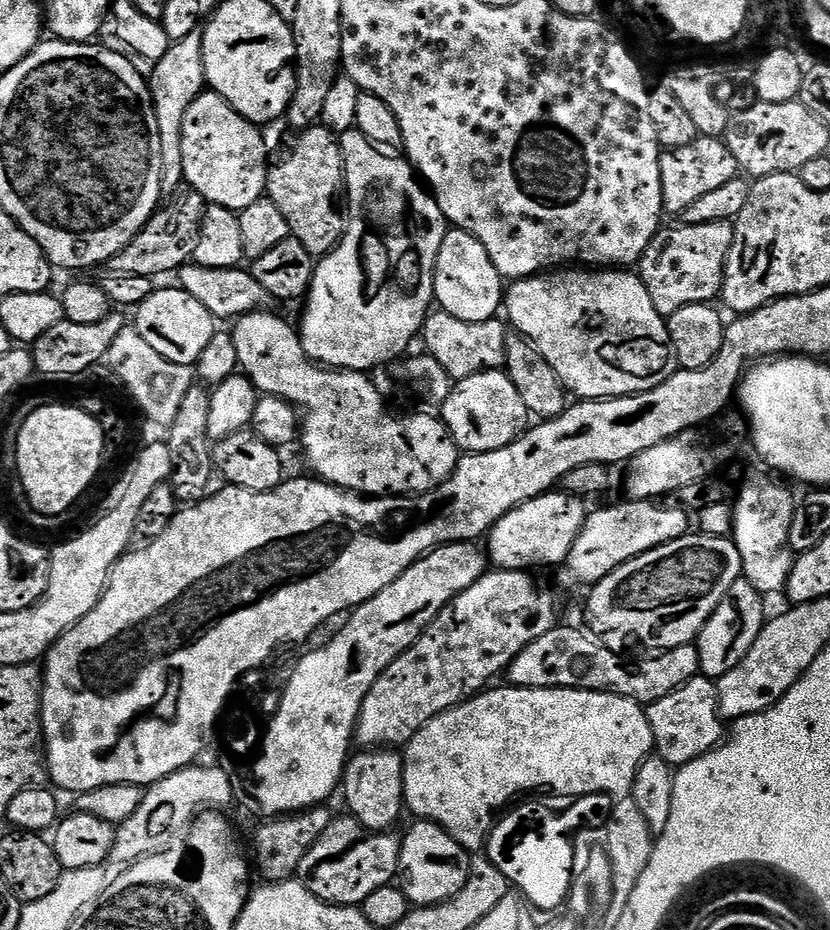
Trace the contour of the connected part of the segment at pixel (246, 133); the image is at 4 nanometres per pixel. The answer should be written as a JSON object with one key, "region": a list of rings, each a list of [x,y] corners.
{"region":[[[205,90],[182,122],[182,170],[184,184],[198,190],[208,204],[226,206],[240,213],[258,202],[268,187],[270,155],[259,127],[234,111],[217,92]]]}

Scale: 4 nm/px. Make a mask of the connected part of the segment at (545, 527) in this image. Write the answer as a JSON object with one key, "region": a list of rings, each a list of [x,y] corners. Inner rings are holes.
{"region":[[[553,490],[520,504],[510,510],[492,527],[486,537],[486,556],[497,569],[505,568],[522,572],[532,570],[535,564],[544,564],[550,560],[563,563],[572,548],[573,541],[584,525],[586,515],[585,501],[573,498],[563,491]]]}

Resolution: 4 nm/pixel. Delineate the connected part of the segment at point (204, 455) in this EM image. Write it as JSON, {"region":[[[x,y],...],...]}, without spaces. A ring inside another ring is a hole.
{"region":[[[193,386],[186,390],[186,398],[182,398],[182,407],[174,418],[174,422],[167,425],[166,443],[170,450],[170,466],[172,473],[168,476],[168,483],[172,485],[177,501],[181,505],[197,504],[199,500],[209,495],[213,487],[214,469],[212,466],[213,441],[208,439],[206,418],[210,418],[211,391],[204,386]]]}

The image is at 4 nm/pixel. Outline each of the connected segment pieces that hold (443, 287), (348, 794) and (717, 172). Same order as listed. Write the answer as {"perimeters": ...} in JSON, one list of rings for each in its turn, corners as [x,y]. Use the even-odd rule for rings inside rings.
{"perimeters":[[[[449,227],[442,238],[434,274],[434,300],[443,311],[466,323],[482,323],[497,318],[506,295],[506,284],[500,271],[490,262],[486,246],[466,234],[466,230]]],[[[360,750],[360,753],[358,752],[344,766],[342,793],[344,792],[344,800],[348,803],[347,811],[353,820],[358,821],[369,832],[386,832],[395,829],[400,811],[403,813],[406,808],[404,803],[404,757],[396,750]]],[[[697,135],[690,146],[678,146],[661,151],[660,169],[662,170],[662,202],[665,213],[682,214],[698,198],[712,192],[726,182],[737,179],[738,169],[734,154],[730,154],[723,139],[715,136]]]]}

